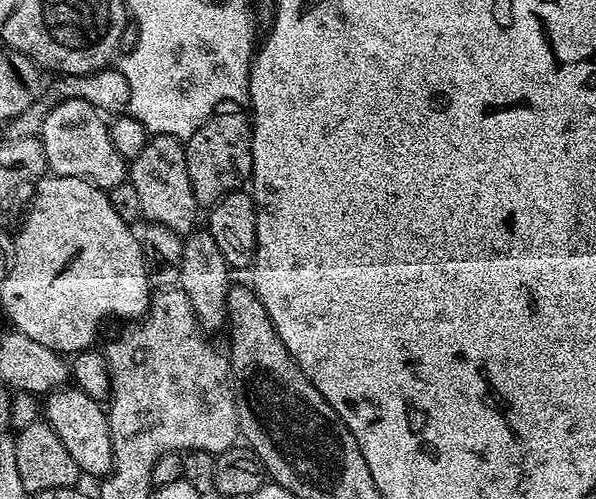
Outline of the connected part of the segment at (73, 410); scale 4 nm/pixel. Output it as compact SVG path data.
M76 388L54 390L43 402L43 418L57 435L63 440L63 448L71 452L71 460L75 460L82 475L89 474L94 480L100 480L113 471L113 445L111 444L111 428L106 407L100 401L87 396Z

